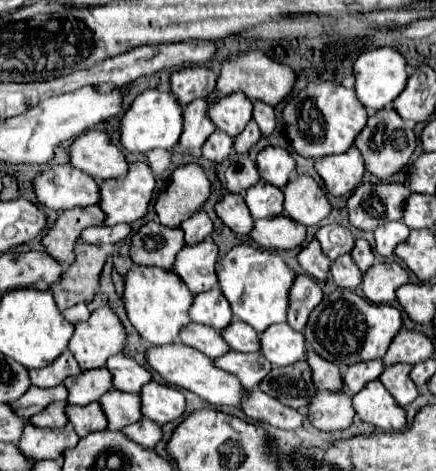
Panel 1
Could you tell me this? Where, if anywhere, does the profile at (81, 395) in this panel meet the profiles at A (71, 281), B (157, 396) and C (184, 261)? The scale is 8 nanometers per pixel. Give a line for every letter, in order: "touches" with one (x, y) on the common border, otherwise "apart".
A: apart
B: apart
C: apart

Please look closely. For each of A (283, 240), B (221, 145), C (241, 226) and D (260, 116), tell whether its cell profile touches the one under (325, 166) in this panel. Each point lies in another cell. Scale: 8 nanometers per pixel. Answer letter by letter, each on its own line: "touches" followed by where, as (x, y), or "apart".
A: apart
B: apart
C: apart
D: apart

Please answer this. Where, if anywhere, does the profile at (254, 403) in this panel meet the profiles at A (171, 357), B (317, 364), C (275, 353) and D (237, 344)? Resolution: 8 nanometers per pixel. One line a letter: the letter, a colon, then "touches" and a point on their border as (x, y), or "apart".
A: touches (244, 399)
B: apart
C: apart
D: apart

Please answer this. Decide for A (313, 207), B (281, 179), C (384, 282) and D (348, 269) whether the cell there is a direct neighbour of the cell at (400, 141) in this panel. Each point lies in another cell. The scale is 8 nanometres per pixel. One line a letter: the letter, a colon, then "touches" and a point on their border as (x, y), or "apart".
A: apart
B: apart
C: apart
D: apart

